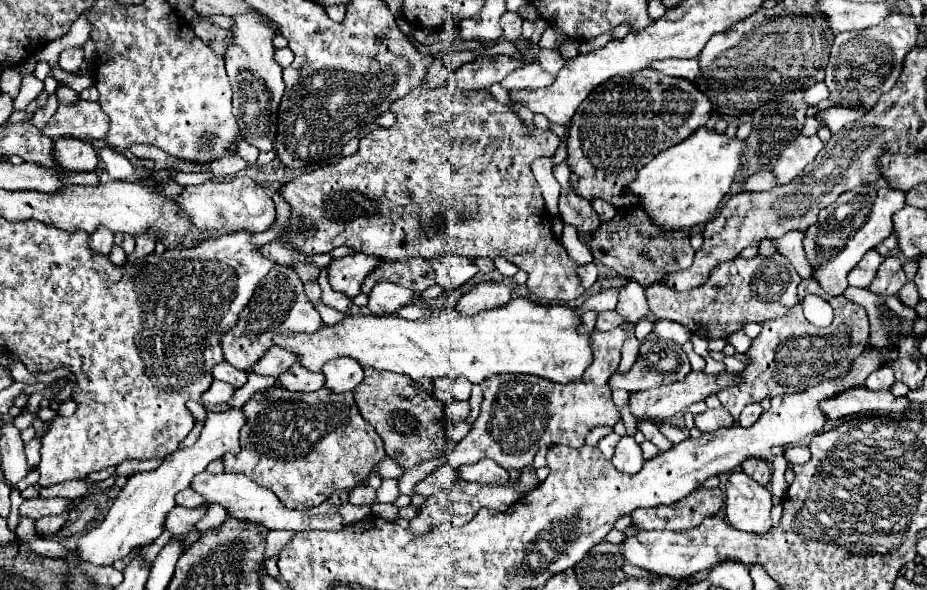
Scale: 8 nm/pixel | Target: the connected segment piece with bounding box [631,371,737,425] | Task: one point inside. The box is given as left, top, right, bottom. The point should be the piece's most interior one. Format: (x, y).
(661, 404)

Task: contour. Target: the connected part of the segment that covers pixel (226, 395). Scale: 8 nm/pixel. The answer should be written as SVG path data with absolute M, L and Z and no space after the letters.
M213 381L213 385L203 395L203 401L205 403L229 403L233 393L235 393L235 387L221 383L221 381Z

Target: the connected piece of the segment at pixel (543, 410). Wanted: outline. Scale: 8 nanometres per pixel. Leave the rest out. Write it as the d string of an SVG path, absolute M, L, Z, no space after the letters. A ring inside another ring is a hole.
M625 323L623 329L617 327L607 333L591 333L593 365L577 383L559 385L545 381L543 377L515 373L491 375L487 381L481 383L481 413L475 419L471 431L459 443L455 443L447 459L431 459L423 461L417 467L405 469L405 473L399 477L399 493L413 497L415 485L429 477L443 463L461 467L467 463L477 463L481 459L491 459L505 469L523 469L533 463L537 449L543 445L567 445L579 449L583 445L583 439L575 437L585 437L597 425L613 427L619 419L619 413L613 405L611 391L607 389L607 377L617 369L621 361L621 347L631 333L633 325L629 323Z

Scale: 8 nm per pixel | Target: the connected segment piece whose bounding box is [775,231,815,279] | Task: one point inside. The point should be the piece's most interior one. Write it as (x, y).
(791, 244)

